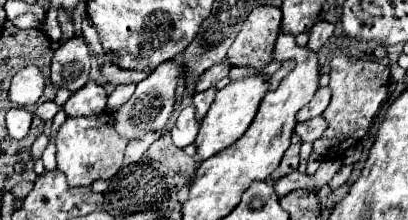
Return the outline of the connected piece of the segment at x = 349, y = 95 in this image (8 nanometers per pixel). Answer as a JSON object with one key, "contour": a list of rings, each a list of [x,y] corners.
{"contour":[[[336,53],[330,61],[330,89],[332,89],[332,101],[322,113],[322,117],[328,121],[328,129],[322,133],[320,139],[314,141],[312,153],[320,159],[332,159],[334,155],[340,159],[348,147],[352,147],[358,139],[362,139],[374,115],[378,113],[382,101],[388,95],[388,81],[390,81],[390,67],[382,65],[374,59],[354,59],[346,53]]]}

